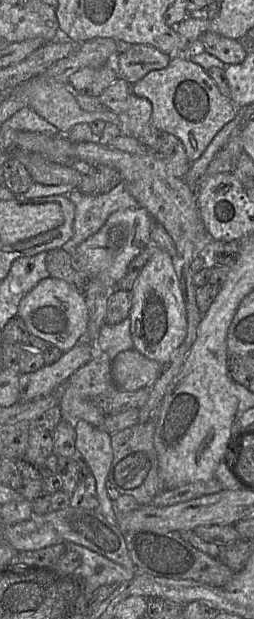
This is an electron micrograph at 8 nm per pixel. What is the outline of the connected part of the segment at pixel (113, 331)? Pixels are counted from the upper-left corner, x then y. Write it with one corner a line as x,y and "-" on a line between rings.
129,317
118,324
105,323
100,330
98,340
92,343
94,350
106,353
113,361
119,353
134,349
130,323

